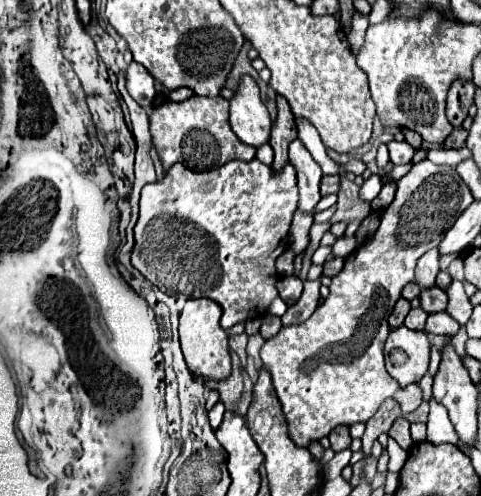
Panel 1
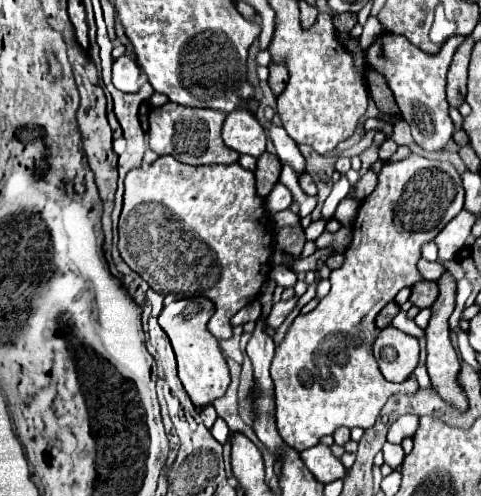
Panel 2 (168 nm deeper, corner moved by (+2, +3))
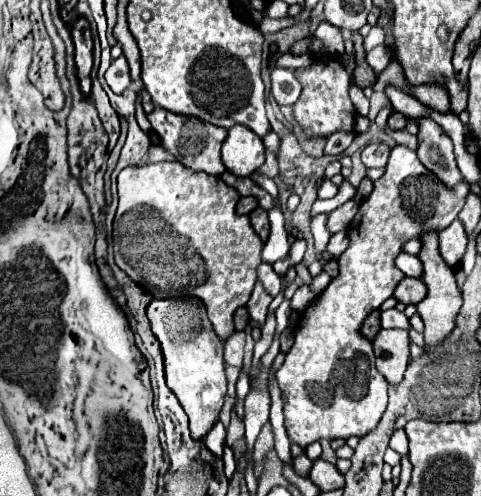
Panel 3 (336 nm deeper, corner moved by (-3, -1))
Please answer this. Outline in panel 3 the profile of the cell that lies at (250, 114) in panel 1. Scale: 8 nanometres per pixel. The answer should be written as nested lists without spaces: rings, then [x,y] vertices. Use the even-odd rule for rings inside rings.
[[[232,126],[222,144],[222,160],[226,170],[238,176],[250,176],[264,164],[264,144],[250,128]]]

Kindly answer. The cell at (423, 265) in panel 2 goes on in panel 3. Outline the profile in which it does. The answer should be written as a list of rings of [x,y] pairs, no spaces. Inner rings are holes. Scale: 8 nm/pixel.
[[[406,252],[398,254],[396,266],[398,266],[406,276],[412,276],[412,278],[422,278],[422,276],[424,276],[422,260],[418,260],[418,258],[412,256],[412,254],[406,254]]]

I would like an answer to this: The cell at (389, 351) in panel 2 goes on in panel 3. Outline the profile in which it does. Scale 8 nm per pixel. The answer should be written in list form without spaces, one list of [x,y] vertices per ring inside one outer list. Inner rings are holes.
[[[382,330],[374,338],[376,368],[390,384],[400,384],[410,362],[408,330]]]

